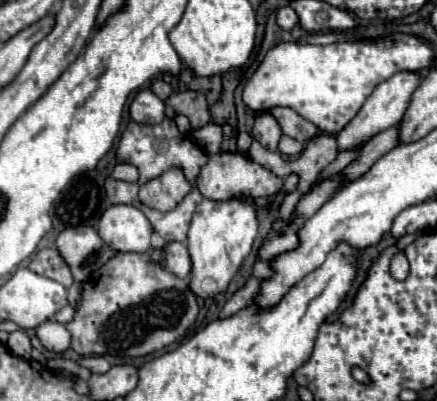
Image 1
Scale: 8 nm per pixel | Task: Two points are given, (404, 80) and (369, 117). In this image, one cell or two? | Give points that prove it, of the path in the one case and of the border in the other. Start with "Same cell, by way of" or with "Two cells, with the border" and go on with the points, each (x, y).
Same cell, by way of (385, 116)

